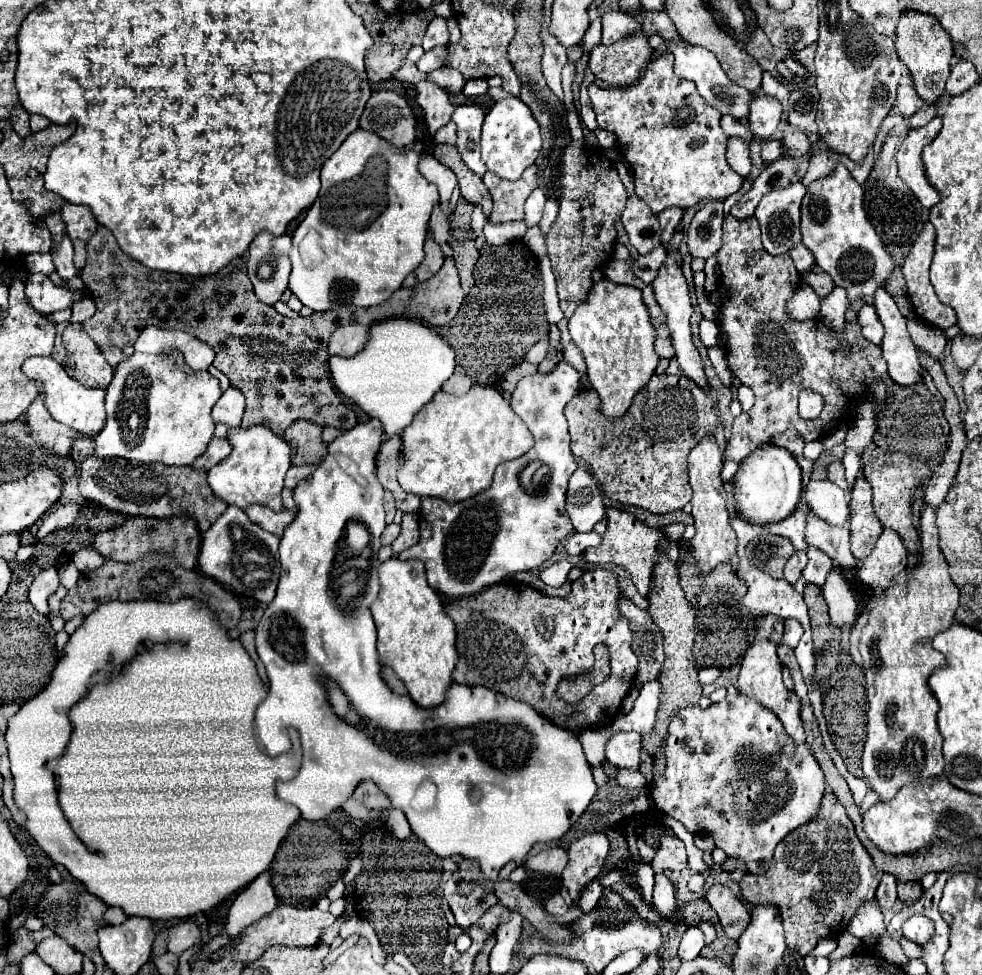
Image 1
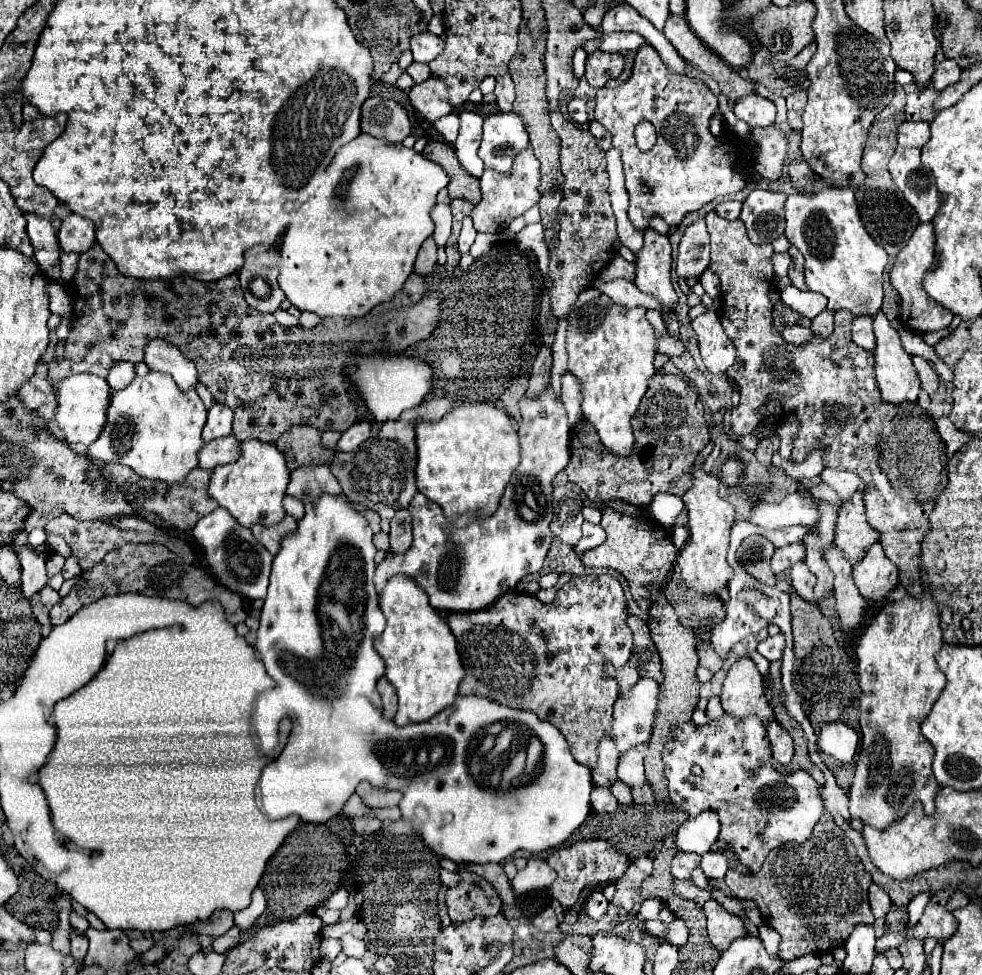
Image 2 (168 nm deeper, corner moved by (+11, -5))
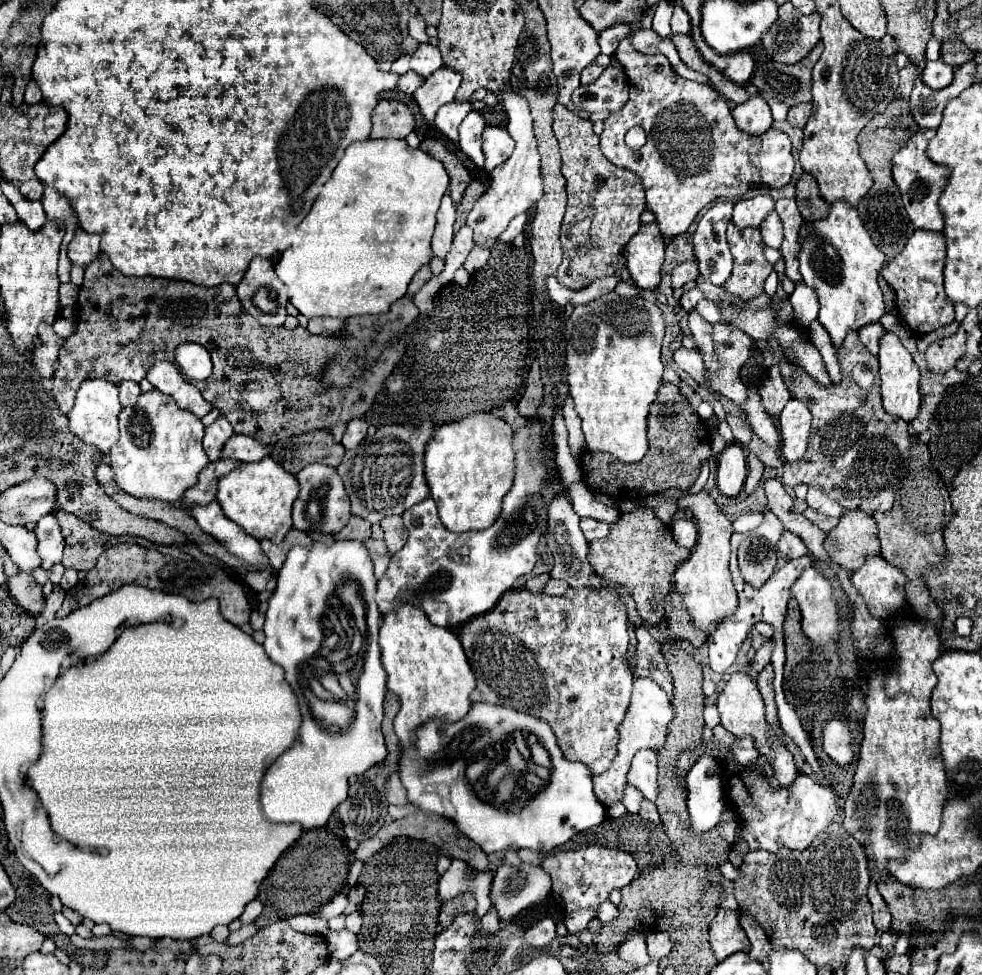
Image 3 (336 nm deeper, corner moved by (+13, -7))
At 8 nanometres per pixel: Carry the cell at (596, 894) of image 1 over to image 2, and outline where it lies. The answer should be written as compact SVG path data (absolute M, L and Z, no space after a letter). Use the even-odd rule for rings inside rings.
M594 891L586 901L586 913L592 919L600 919L606 913L606 907L608 907L608 899L602 895L602 891Z

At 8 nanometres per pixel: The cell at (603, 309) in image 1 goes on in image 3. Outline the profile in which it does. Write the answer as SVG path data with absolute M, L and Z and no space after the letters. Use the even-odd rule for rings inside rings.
M612 291L586 305L574 307L574 313L566 323L566 367L568 367L570 395L574 397L576 411L582 419L582 431L590 451L610 453L624 463L636 463L646 455L648 407L656 399L656 391L662 383L664 371L664 365L660 361L662 337L664 337L662 311L642 297L628 299Z

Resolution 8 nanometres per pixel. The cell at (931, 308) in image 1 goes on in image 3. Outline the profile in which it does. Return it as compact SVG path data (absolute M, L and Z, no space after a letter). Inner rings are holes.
M918 229L902 249L884 269L882 277L884 281L896 291L896 307L900 317L906 321L906 325L916 333L924 335L930 331L936 331L938 327L944 327L954 321L954 305L946 299L944 287L942 287L942 267L946 259L946 245L944 235L936 231L924 231Z

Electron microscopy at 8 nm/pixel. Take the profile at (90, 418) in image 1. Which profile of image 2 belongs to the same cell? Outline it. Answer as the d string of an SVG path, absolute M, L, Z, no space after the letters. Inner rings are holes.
M88 373L72 375L56 383L56 401L58 401L56 423L68 437L68 443L74 447L76 445L90 447L106 425L106 413L108 413L108 401L110 401L110 387L106 379L88 375Z

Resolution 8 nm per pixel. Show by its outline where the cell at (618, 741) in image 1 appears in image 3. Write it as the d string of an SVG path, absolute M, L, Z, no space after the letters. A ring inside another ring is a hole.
M650 749L638 751L632 759L632 767L628 771L628 785L634 785L642 795L650 801L656 799L658 793L658 765L656 765L656 753Z

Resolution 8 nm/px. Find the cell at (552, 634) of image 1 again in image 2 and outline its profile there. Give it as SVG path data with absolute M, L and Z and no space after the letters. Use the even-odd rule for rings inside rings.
M586 575L568 581L556 601L542 603L534 595L508 591L490 609L474 613L452 613L448 625L458 641L458 651L466 669L460 695L478 695L512 709L534 711L542 721L550 721L568 741L574 759L590 769L596 767L598 741L610 733L612 705L618 697L618 681L606 677L606 663L620 669L632 655L632 631L626 625L628 611L622 585L612 575Z

